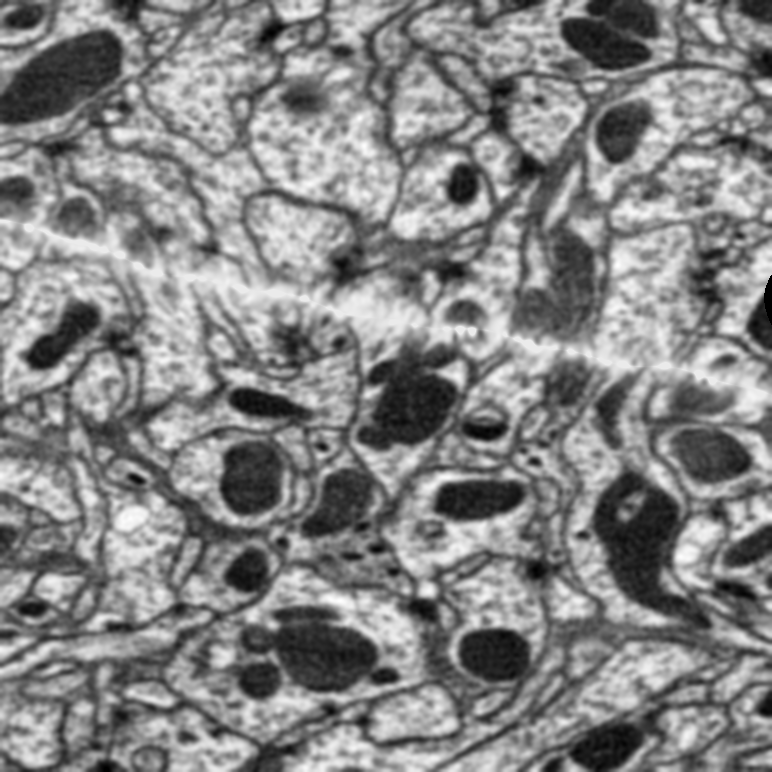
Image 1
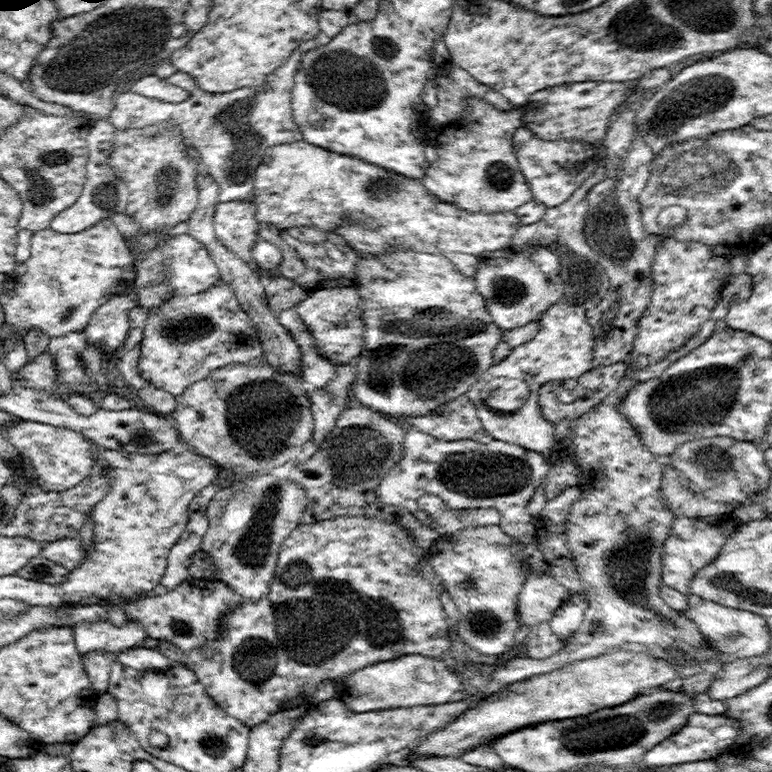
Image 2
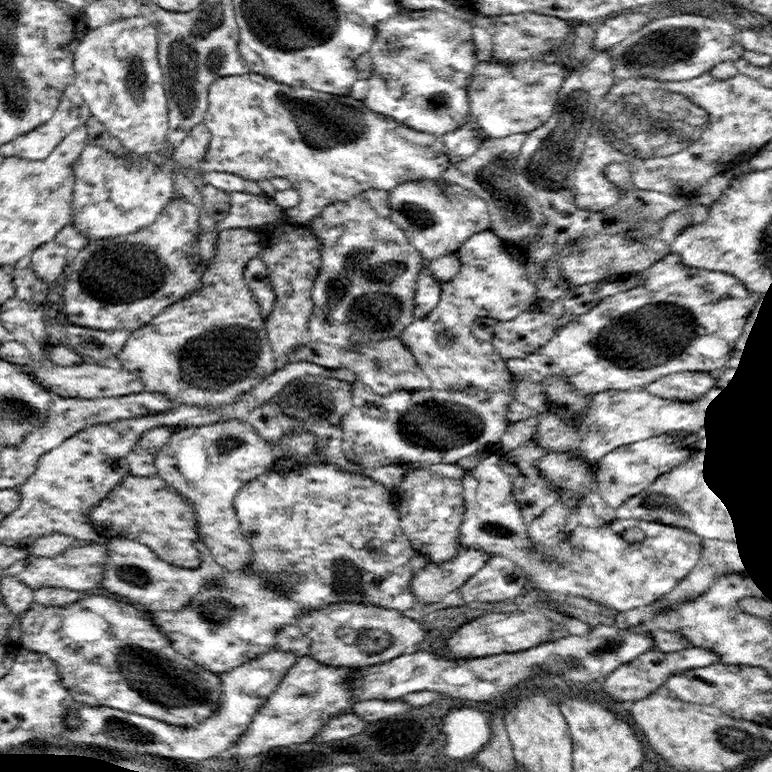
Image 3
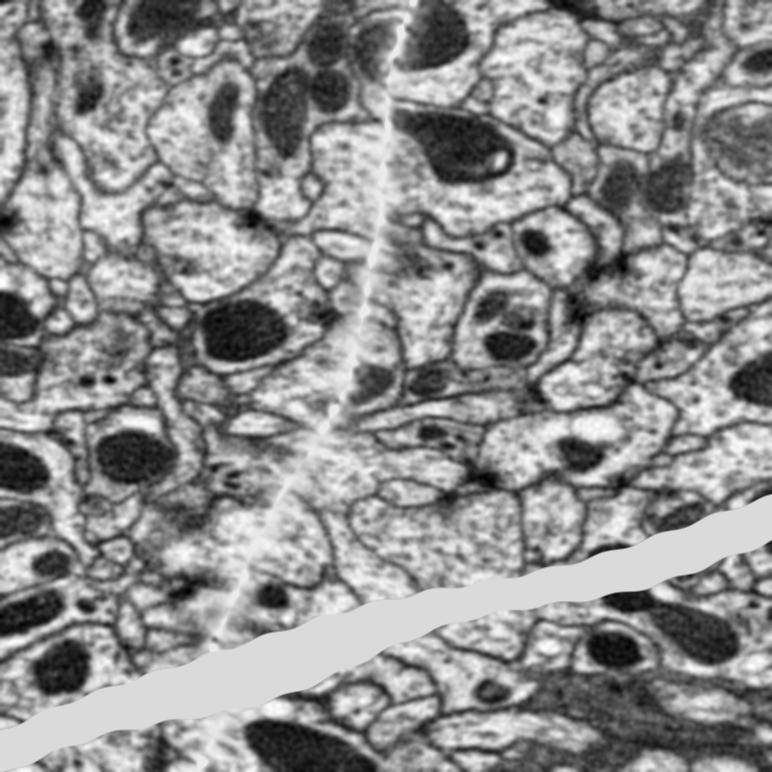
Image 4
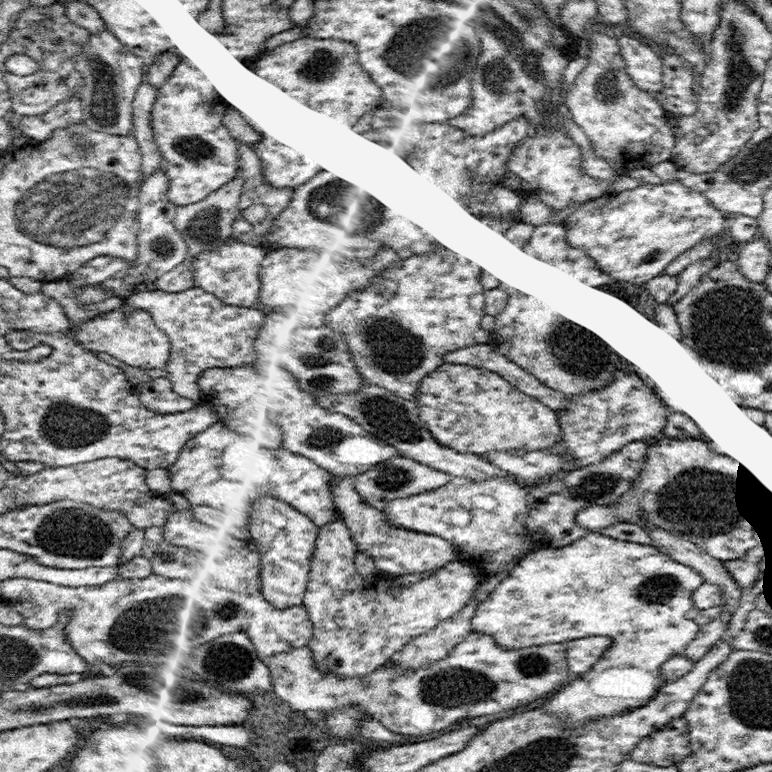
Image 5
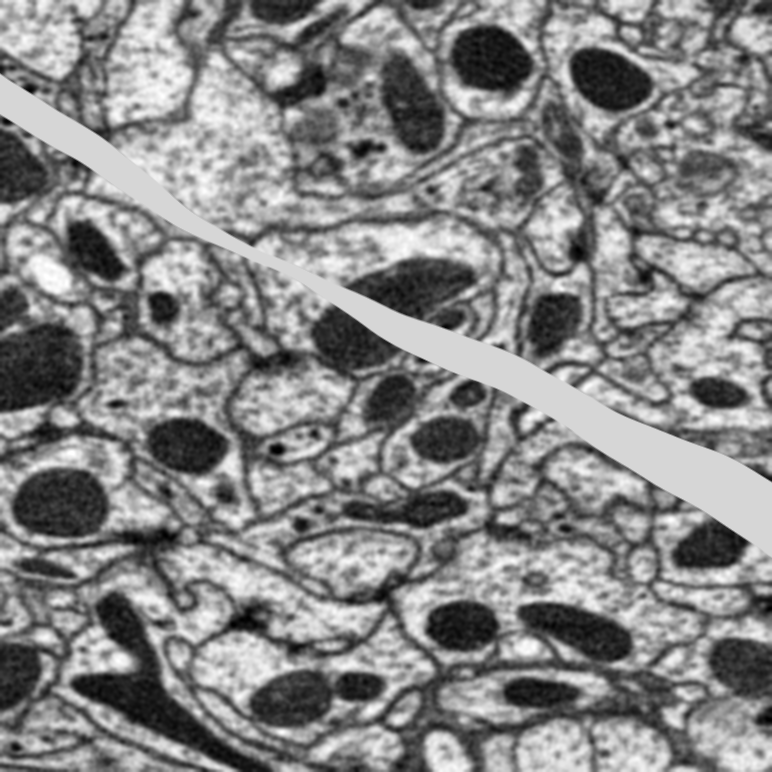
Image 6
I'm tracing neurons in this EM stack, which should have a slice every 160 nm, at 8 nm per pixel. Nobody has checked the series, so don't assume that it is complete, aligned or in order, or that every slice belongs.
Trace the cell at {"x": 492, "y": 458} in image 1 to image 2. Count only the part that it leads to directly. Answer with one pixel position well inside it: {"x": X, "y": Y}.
{"x": 456, "y": 420}

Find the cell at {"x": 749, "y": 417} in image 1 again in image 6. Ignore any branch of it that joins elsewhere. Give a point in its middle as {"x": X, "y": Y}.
{"x": 713, "y": 370}

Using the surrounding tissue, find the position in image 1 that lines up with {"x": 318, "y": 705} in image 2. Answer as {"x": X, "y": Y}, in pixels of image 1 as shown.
{"x": 337, "y": 728}

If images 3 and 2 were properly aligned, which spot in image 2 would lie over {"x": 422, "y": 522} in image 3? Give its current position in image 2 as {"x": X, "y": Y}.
{"x": 465, "y": 567}

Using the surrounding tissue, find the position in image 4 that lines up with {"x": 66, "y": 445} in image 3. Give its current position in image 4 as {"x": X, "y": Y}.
{"x": 176, "y": 484}

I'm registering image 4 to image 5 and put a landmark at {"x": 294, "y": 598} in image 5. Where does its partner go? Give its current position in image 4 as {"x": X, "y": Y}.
{"x": 537, "y": 547}

